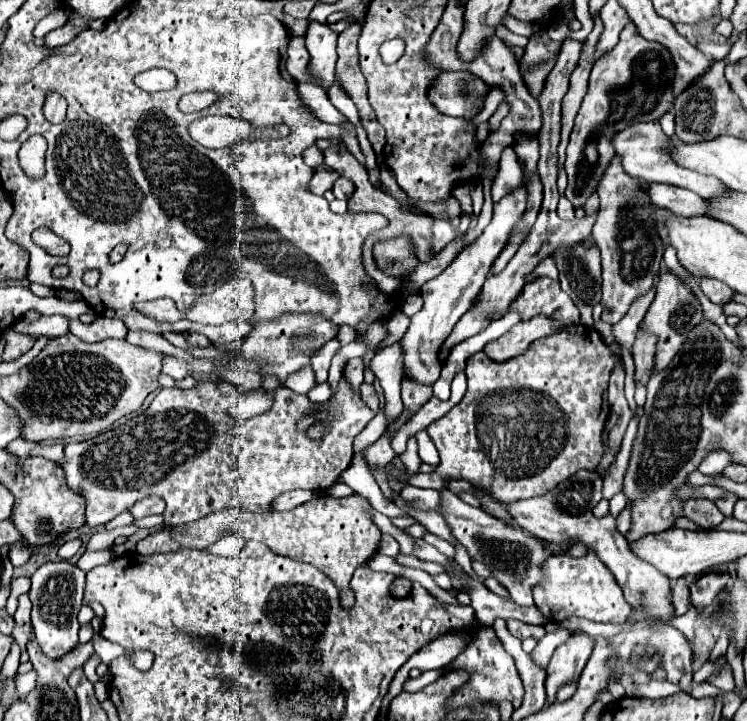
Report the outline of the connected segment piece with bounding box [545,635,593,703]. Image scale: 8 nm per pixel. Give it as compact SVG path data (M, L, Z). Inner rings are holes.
M573 635L567 643L559 645L547 665L547 703L555 701L555 695L563 683L577 683L589 655L593 651L593 641L589 637Z

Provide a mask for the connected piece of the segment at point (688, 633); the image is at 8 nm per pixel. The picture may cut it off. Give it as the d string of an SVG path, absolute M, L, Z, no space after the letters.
M689 605L689 611L687 611L685 615L681 615L681 617L675 617L673 625L675 625L687 639L691 639L691 637L693 637L693 627L695 627L695 621L697 621L699 613L701 613L701 611L699 611L695 605Z

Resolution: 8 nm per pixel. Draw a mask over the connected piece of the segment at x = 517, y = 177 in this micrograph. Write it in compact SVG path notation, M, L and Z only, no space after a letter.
M503 147L499 171L495 175L493 189L491 189L493 201L499 201L507 193L511 193L519 183L521 183L521 165L517 161L517 155L513 153L513 147Z

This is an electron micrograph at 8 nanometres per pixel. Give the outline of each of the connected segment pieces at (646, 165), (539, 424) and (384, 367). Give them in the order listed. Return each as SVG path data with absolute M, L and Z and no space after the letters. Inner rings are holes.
M659 121L655 123L635 123L631 127L625 127L623 131L617 131L611 137L611 145L615 147L615 155L621 159L623 169L627 171L627 175L631 177L639 177L645 181L655 181L655 183L669 183L669 185L677 185L677 187L685 187L695 191L701 197L713 197L717 193L723 193L727 187L715 179L715 177L707 177L701 173L695 173L691 169L683 169L677 163L673 163L661 149L667 143L667 135L663 133Z
M572 325L564 327L557 333L553 333L543 339L537 339L529 345L529 349L523 355L517 355L505 363L495 363L491 361L483 351L471 355L467 359L465 365L465 375L467 375L467 393L463 395L463 399L441 419L433 421L427 427L427 433L431 437L431 441L435 443L437 451L439 451L439 465L435 467L435 471L431 473L415 473L415 475L407 475L407 483L415 485L415 487L429 487L429 489L445 489L447 487L447 479L465 479L471 485L481 487L485 493L489 493L493 499L501 501L501 503L513 503L519 499L531 499L531 497L541 497L547 495L549 491L553 491L559 483L567 481L571 475L575 475L579 469L593 469L599 465L601 457L603 457L603 443L601 443L601 433L603 433L603 425L609 417L609 403L607 403L607 385L609 385L609 375L611 369L615 367L617 359L613 357L613 353L609 351L609 347L603 343L601 335L593 329L593 327L585 327L585 325Z
M399 341L385 347L381 353L377 353L371 361L371 371L379 379L383 391L385 391L385 409L389 423L403 411L401 403L401 371L403 369L403 355L399 355Z

